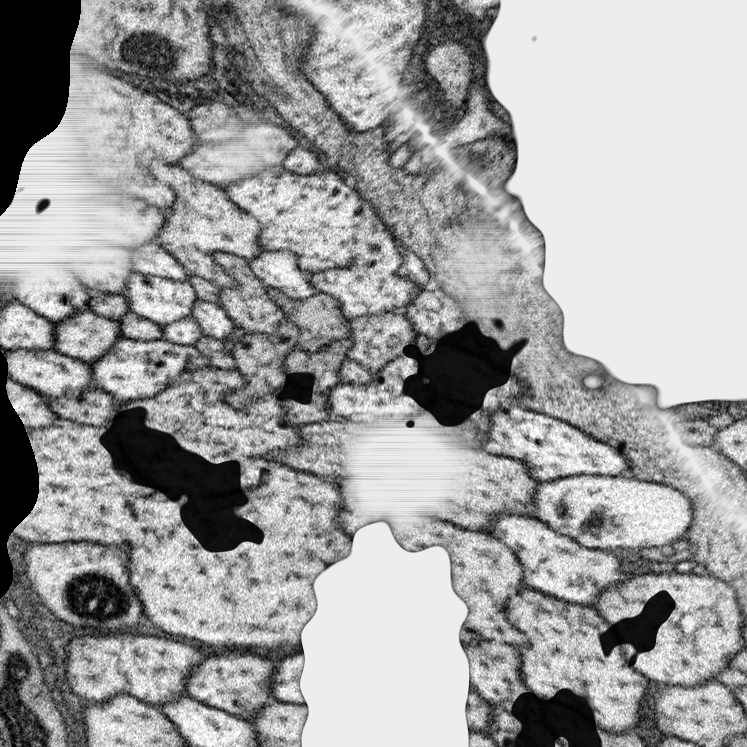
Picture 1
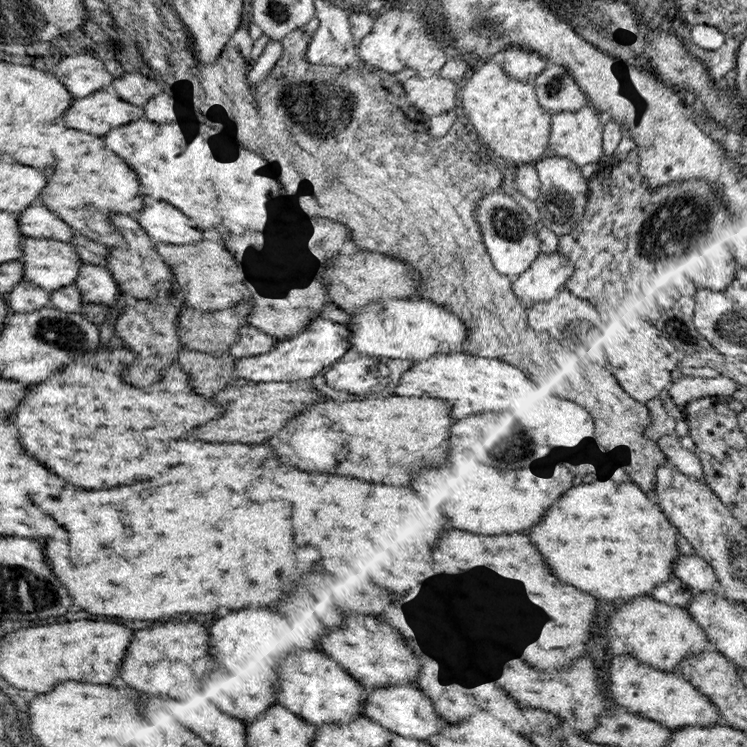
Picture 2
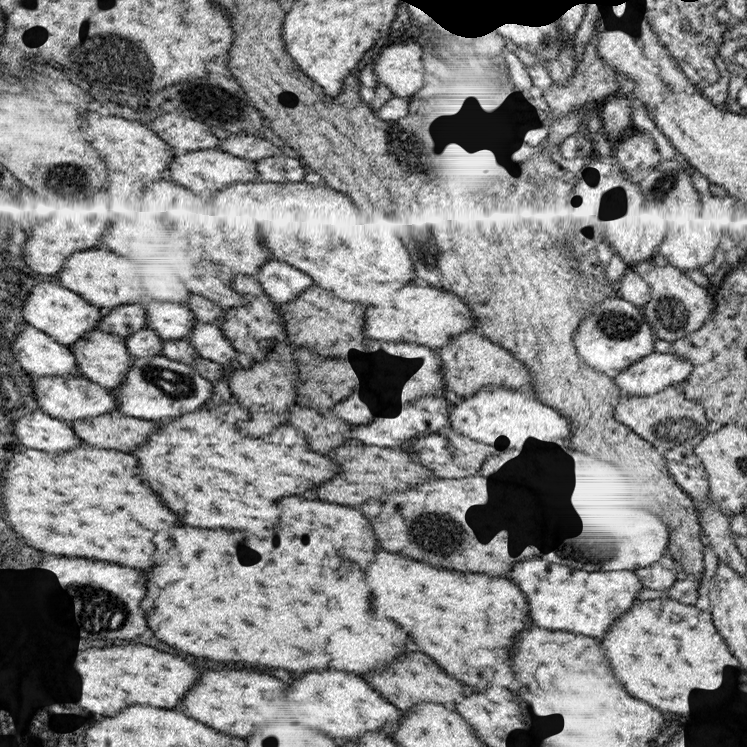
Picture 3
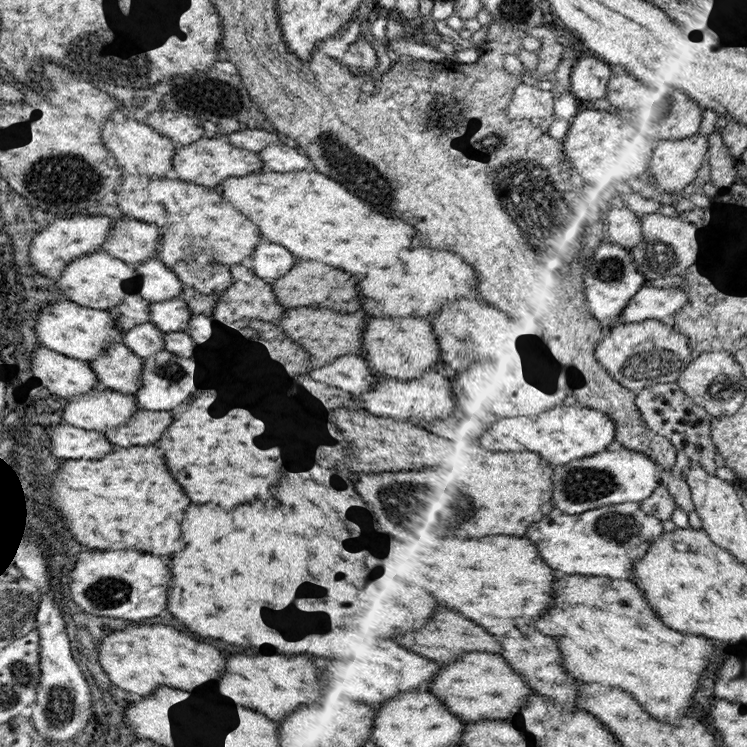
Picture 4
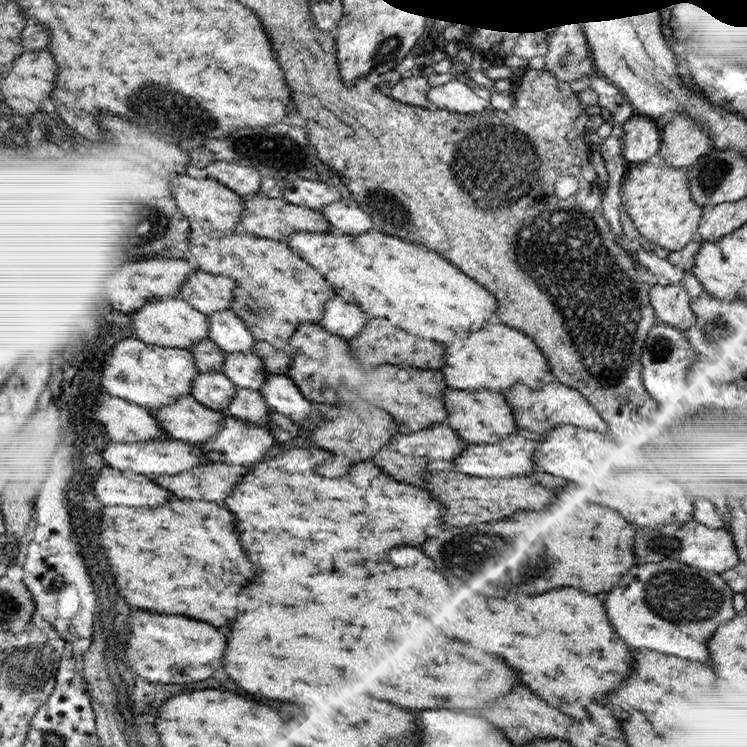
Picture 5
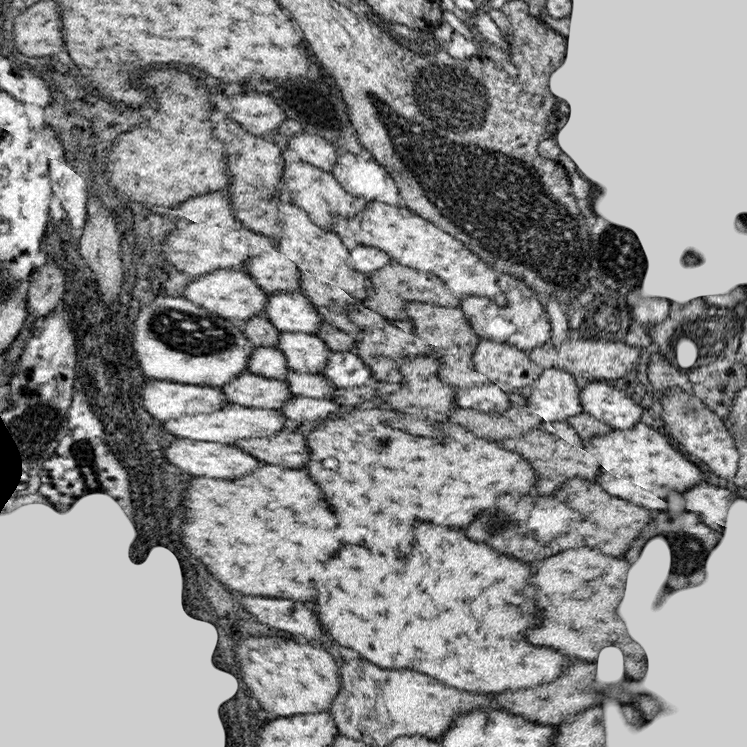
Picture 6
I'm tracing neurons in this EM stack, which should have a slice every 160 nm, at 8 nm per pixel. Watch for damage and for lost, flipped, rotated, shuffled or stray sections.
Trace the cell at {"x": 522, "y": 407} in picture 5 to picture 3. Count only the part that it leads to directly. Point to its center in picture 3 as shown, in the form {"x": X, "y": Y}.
{"x": 470, "y": 363}

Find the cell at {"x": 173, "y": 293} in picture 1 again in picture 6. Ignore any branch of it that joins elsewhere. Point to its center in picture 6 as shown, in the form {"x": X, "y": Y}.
{"x": 306, "y": 353}

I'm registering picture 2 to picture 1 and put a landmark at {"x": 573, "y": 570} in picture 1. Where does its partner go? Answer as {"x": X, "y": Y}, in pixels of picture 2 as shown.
{"x": 467, "y": 494}

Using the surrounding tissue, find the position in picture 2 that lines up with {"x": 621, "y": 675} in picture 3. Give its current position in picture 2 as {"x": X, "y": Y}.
{"x": 585, "y": 570}

